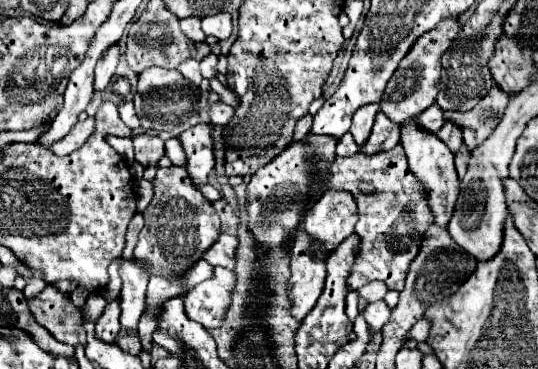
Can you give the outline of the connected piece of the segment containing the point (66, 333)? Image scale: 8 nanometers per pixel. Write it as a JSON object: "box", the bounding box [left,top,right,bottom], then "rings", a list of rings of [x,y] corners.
{"box":[28,285,84,345],"rings":[[[48,285],[36,297],[28,299],[28,307],[36,321],[58,341],[66,341],[70,345],[84,343],[82,309],[74,307],[66,293],[60,293],[56,287]]]}

